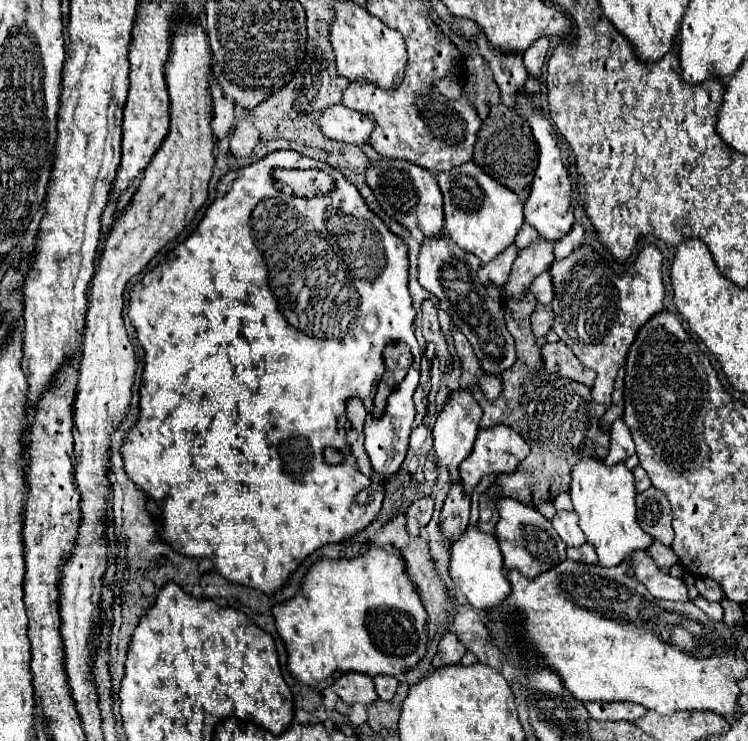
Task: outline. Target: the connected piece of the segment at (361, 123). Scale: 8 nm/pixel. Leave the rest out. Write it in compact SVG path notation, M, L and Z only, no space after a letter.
M334 104L322 110L318 116L318 124L324 136L338 140L338 142L356 144L356 146L366 144L374 128L372 122L362 112L350 110L342 104Z

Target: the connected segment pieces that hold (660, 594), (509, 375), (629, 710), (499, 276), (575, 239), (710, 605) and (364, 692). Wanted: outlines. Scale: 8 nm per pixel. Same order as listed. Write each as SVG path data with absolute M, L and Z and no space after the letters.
M634 552L628 556L634 578L646 586L646 590L658 600L688 600L688 590L684 580L670 574L662 574L648 552Z
M532 294L522 296L518 302L510 302L510 298L504 298L502 302L506 326L516 340L518 360L508 370L504 370L504 390L498 396L498 400L494 400L494 404L490 404L474 384L478 368L476 360L470 360L472 346L468 338L458 328L454 328L452 334L456 352L462 360L462 384L474 388L474 400L478 400L478 404L484 410L480 428L506 424L512 430L516 430L532 448L532 454L528 454L528 458L522 460L514 472L496 476L496 482L502 486L502 492L496 498L510 496L528 506L538 506L540 502L552 500L560 492L566 492L570 488L572 466L580 462L584 456L606 458L610 438L610 434L602 432L600 428L572 430L572 382L566 378L554 378L554 374L550 374L546 366L542 366L540 346L530 328L530 314L534 306L536 298Z
M584 702L592 720L628 720L636 722L646 714L644 706L634 702Z
M510 244L502 254L498 254L498 258L494 258L492 262L488 262L484 268L478 270L478 278L482 284L494 284L494 286L504 286L508 274L510 274L510 268L512 268L512 262L516 258L516 252L518 252L518 246L516 244Z
M574 224L572 230L555 243L554 255L556 260L566 258L576 246L584 242L584 228L580 224Z
M698 596L696 600L692 600L698 608L702 608L714 622L722 622L724 620L724 608L720 606L720 602L710 602L710 600L706 600L706 598L702 598L702 596Z
M346 672L334 684L330 686L332 692L340 696L342 702L346 704L372 704L378 700L378 694L374 690L374 682L370 676L360 674L360 672Z

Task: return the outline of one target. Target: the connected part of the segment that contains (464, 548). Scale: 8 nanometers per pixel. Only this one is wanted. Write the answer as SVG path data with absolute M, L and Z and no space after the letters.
M468 526L466 534L450 546L450 576L456 582L456 586L462 590L462 594L468 598L468 602L486 612L494 606L498 606L510 592L510 584L504 576L504 564L502 564L502 554L498 548L498 540L494 534L486 534L484 530L478 530L478 526Z

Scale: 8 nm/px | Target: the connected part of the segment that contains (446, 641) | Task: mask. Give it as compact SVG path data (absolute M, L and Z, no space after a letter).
M444 632L438 644L438 652L432 658L432 666L440 668L448 664L458 664L464 654L466 654L466 646L460 642L460 638L454 632Z

